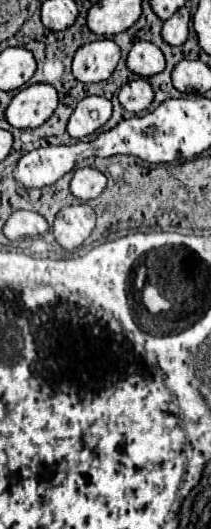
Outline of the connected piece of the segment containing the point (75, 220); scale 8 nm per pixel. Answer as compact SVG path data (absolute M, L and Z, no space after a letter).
M76 203L58 211L54 219L54 237L56 241L68 249L78 249L92 233L96 221L96 213L86 203Z

